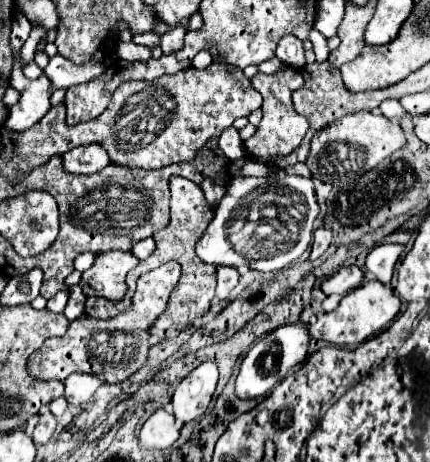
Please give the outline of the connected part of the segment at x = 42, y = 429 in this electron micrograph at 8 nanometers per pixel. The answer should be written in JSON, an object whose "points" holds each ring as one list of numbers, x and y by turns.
{"points":[[43,412,39,416,39,422,37,422,35,430,33,430,33,442,35,444,45,444,51,438,55,426,57,426,57,418,51,412]]}

